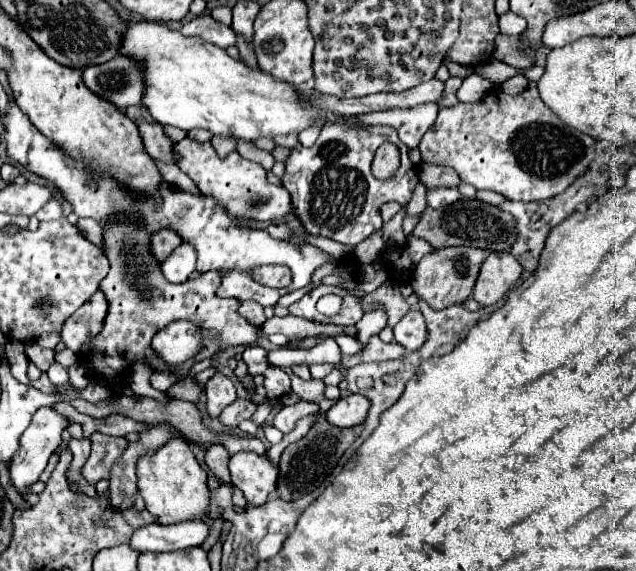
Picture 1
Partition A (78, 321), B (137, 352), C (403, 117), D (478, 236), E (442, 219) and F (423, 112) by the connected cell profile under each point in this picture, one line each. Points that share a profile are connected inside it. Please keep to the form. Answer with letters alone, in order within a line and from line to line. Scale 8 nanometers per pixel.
A
B
C F
D E

